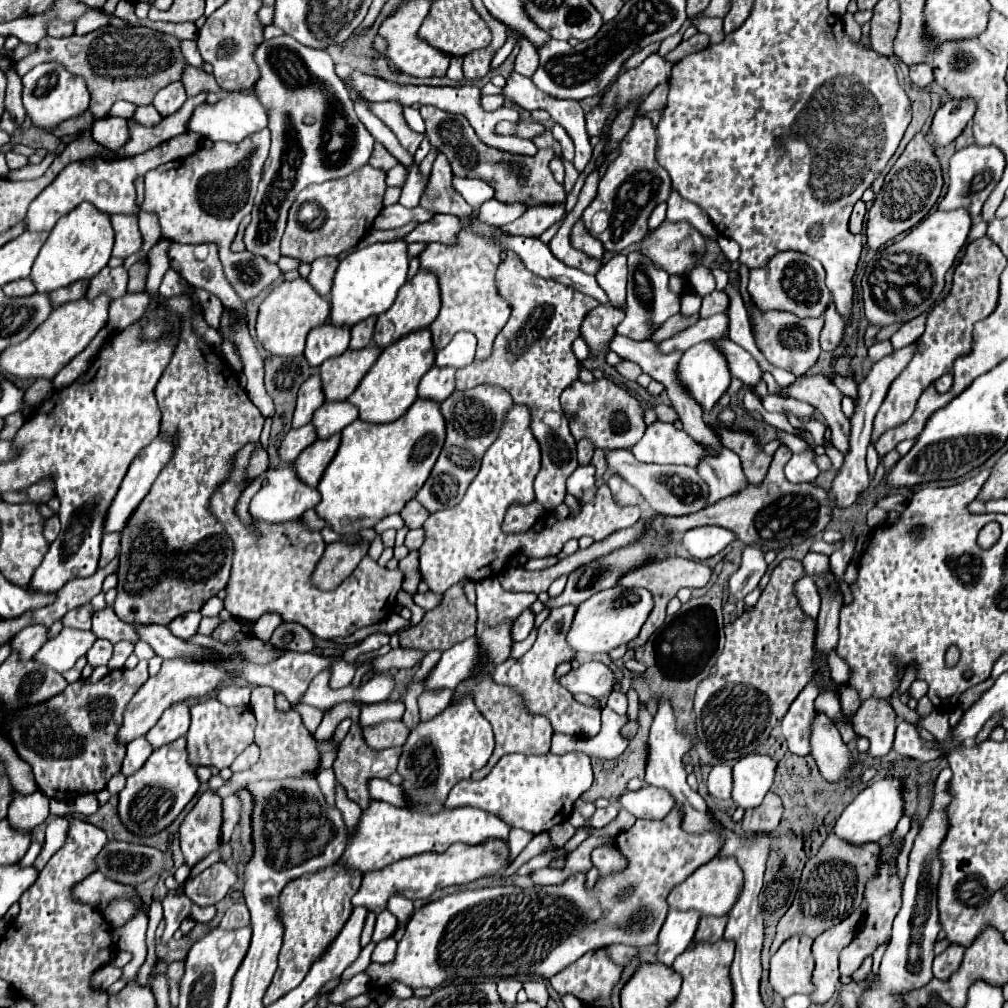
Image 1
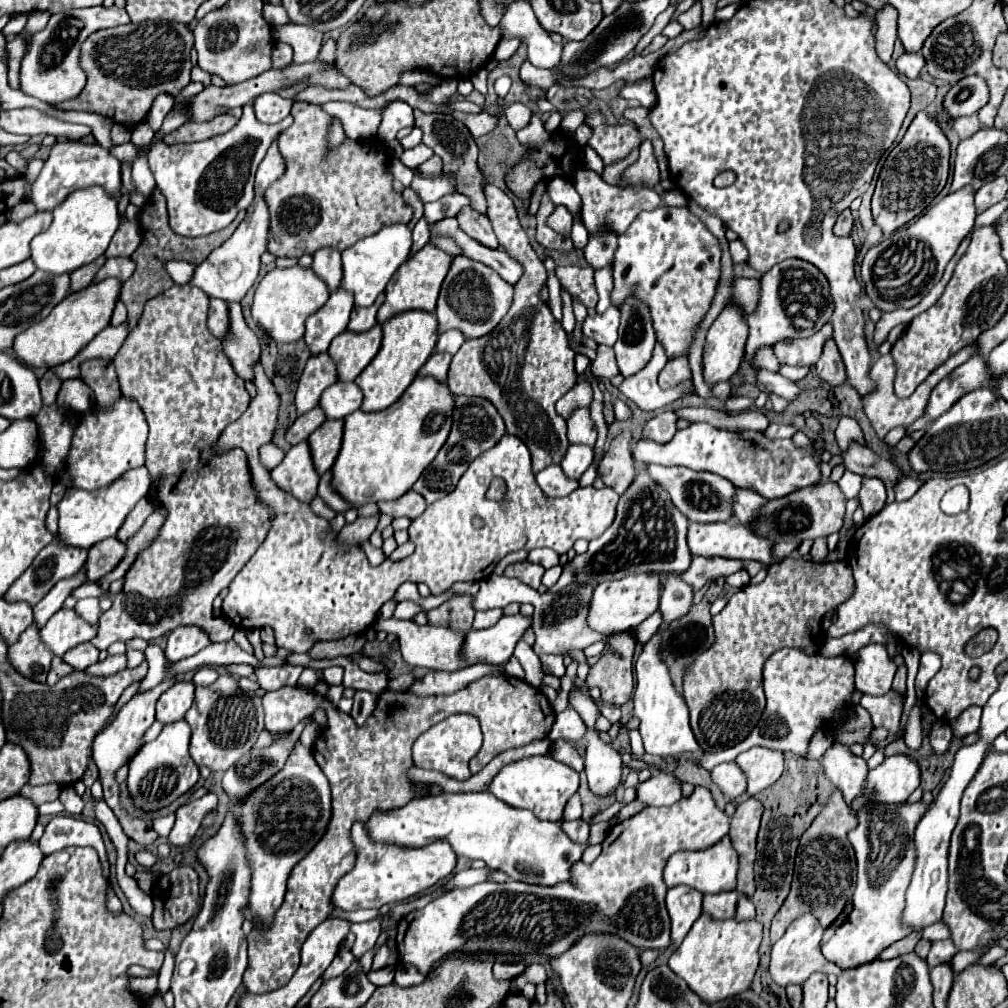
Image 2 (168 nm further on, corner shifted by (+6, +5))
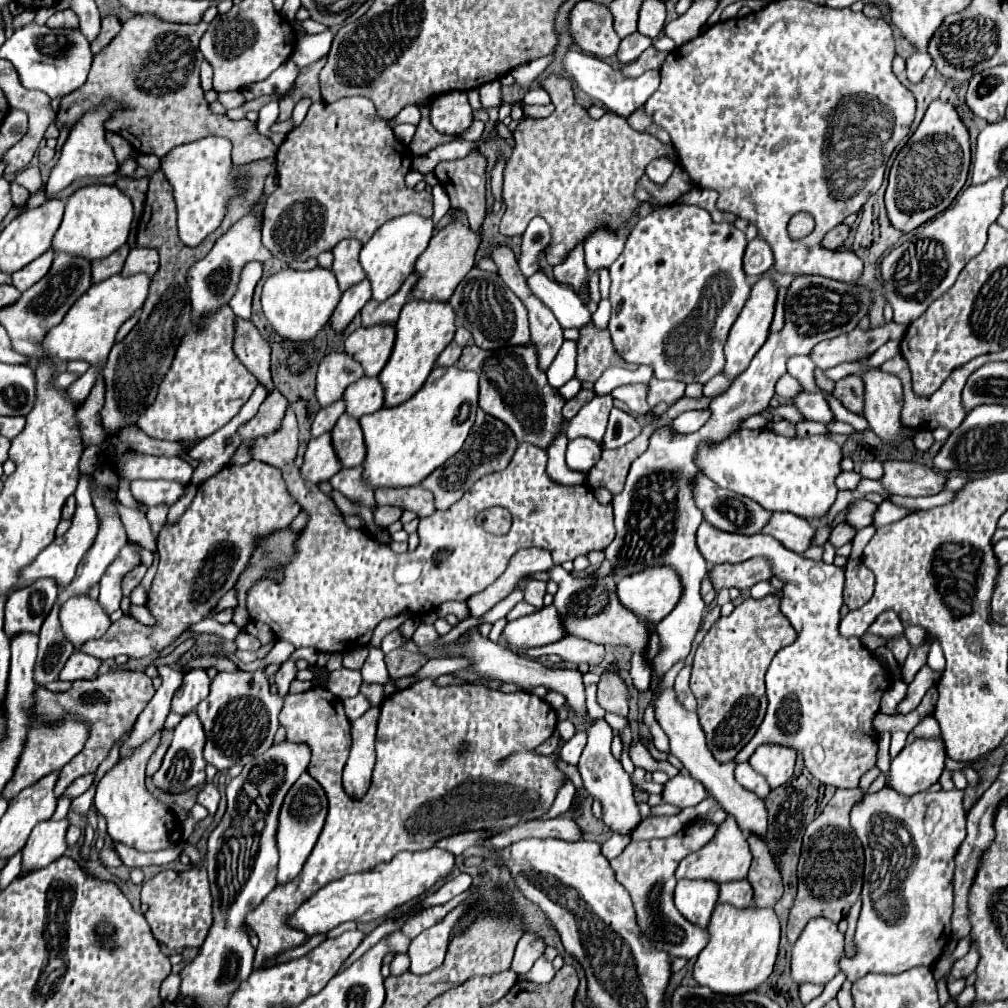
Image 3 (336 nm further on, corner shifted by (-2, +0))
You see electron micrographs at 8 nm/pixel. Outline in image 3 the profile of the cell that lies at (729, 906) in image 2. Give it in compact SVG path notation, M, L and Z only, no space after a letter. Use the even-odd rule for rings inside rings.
M747 880L743 882L727 882L719 886L719 904L731 904L735 908L753 906L753 890Z

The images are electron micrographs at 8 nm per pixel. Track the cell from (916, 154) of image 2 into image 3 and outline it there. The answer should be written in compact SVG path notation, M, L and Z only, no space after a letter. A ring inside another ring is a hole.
M935 100L927 108L919 128L899 150L885 192L885 208L891 224L901 232L911 232L943 212L963 188L969 170L969 132L949 102Z

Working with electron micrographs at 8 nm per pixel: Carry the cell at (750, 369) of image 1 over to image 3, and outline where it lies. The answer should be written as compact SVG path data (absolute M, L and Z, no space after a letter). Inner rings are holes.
M799 392L797 396L793 396L793 404L795 408L807 418L807 420L815 420L815 422L831 422L833 414L829 410L829 404L825 402L823 394L817 392Z

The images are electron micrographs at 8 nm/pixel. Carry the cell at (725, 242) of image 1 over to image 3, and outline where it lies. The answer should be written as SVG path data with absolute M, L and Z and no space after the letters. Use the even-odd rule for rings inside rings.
M755 238L747 244L745 248L745 258L743 258L743 270L747 276L761 276L773 266L773 254L767 242Z

